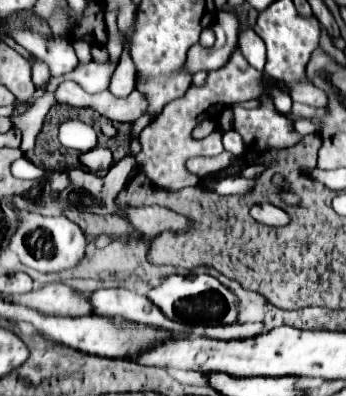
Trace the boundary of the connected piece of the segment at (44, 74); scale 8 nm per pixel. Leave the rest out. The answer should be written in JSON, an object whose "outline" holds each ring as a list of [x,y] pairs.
{"outline":[[[37,60],[37,62],[33,64],[33,82],[35,82],[35,86],[43,84],[47,78],[49,78],[49,68],[47,68],[47,64],[41,62],[41,60]]]}

